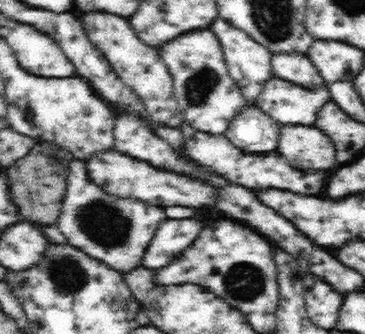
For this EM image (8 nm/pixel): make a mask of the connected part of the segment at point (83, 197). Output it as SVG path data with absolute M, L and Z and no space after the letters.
M78 159L69 162L66 176L65 199L61 215L55 223L70 244L110 268L130 272L142 264L142 259L156 228L166 220L164 208L148 206L144 201L131 197L117 197L104 193L89 176L88 165Z

